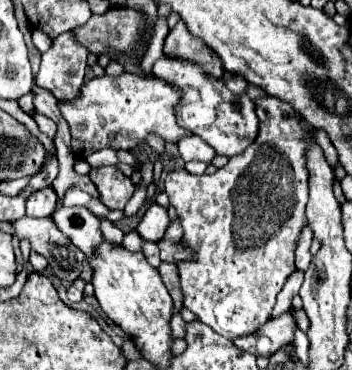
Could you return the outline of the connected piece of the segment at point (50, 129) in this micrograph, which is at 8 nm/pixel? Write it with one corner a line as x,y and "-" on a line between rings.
32,110
30,114
34,114
34,122
38,124
40,132
42,132
42,134
46,134
48,138
54,138
54,134
56,134
56,124
54,124
50,118
46,118
44,114
38,114
36,110

